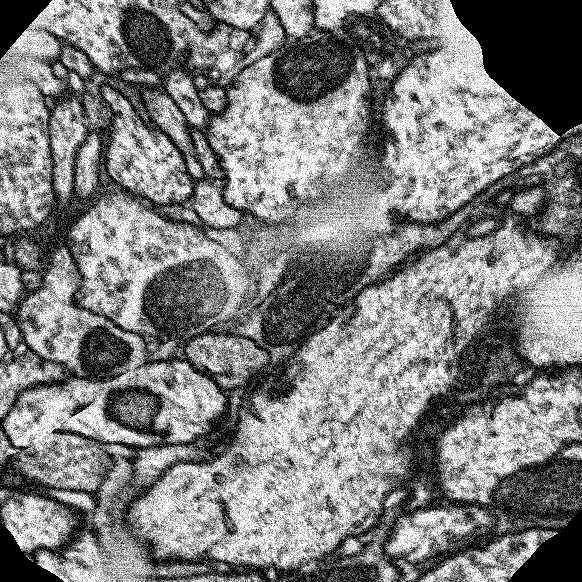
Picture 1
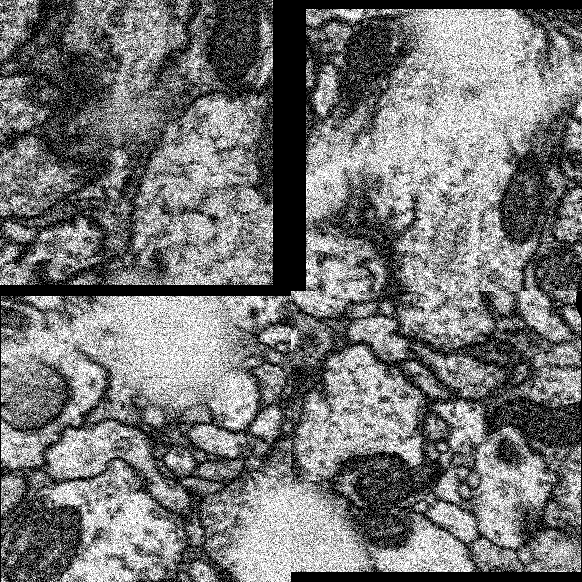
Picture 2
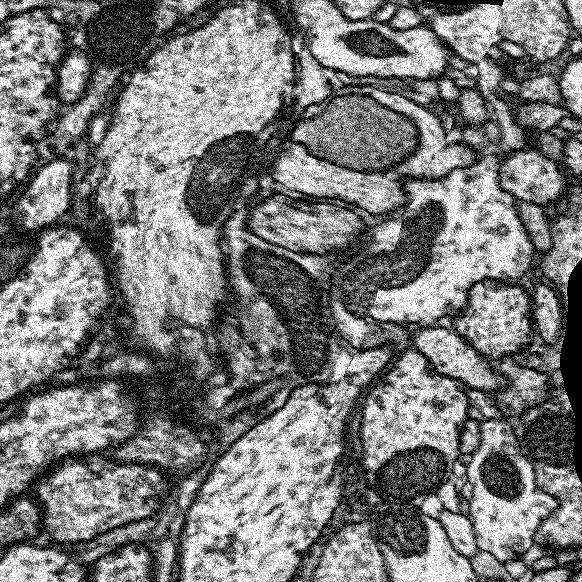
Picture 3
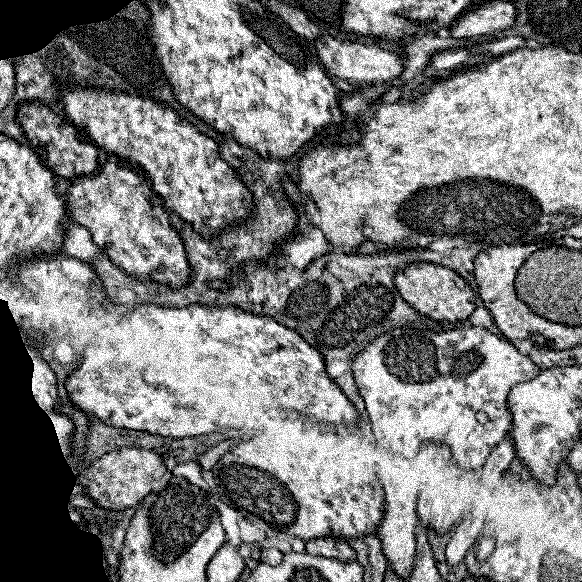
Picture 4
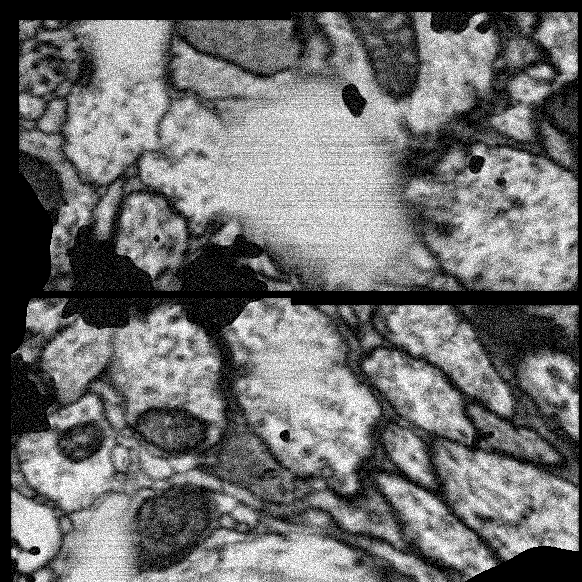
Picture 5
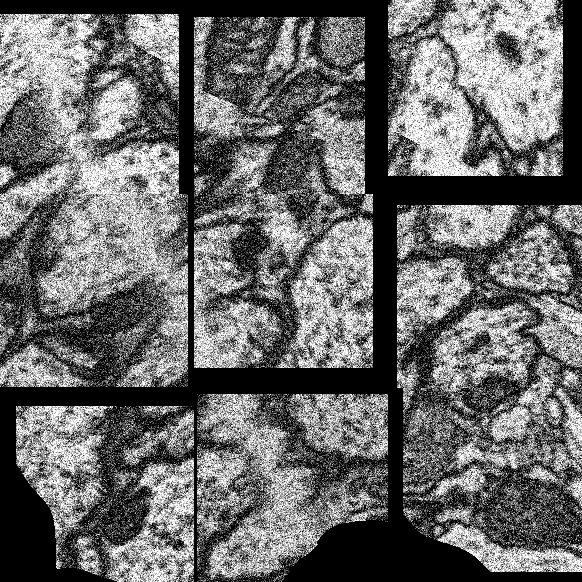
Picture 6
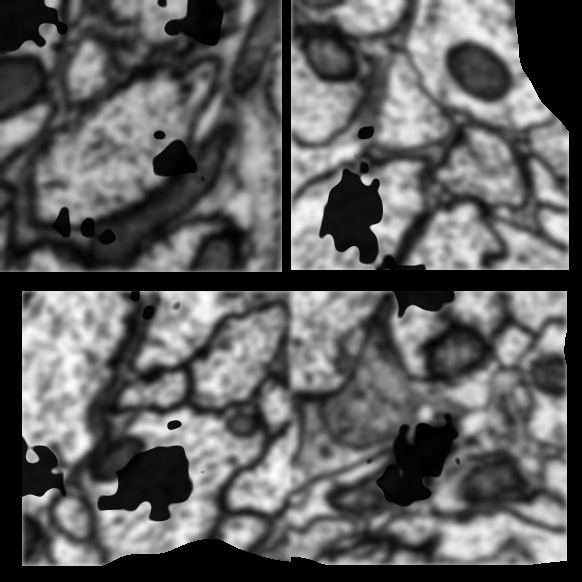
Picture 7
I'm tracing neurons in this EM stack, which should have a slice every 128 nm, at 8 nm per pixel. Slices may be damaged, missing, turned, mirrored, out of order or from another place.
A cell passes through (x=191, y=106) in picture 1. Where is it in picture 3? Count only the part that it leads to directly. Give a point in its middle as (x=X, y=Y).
(x=505, y=505)

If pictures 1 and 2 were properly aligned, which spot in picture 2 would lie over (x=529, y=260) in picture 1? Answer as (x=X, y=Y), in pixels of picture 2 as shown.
(x=67, y=141)

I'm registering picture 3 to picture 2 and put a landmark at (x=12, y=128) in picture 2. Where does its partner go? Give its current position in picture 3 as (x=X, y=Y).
(x=52, y=456)

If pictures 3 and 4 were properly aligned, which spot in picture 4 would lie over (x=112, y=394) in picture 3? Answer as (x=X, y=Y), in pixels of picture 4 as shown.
(x=209, y=177)

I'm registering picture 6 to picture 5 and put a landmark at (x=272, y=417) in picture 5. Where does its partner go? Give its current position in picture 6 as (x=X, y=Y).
(x=380, y=425)

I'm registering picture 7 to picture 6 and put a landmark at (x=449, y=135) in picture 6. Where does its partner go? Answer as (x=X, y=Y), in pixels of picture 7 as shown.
(x=427, y=123)

